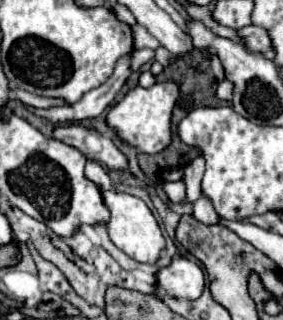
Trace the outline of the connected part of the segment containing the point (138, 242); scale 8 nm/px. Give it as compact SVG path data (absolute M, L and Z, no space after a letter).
M115 189L103 191L103 201L107 209L111 211L111 219L107 223L107 231L111 241L125 251L129 257L141 263L157 263L161 251L165 249L165 237L151 213L151 209L139 199L139 197L129 197L127 193L119 193Z

